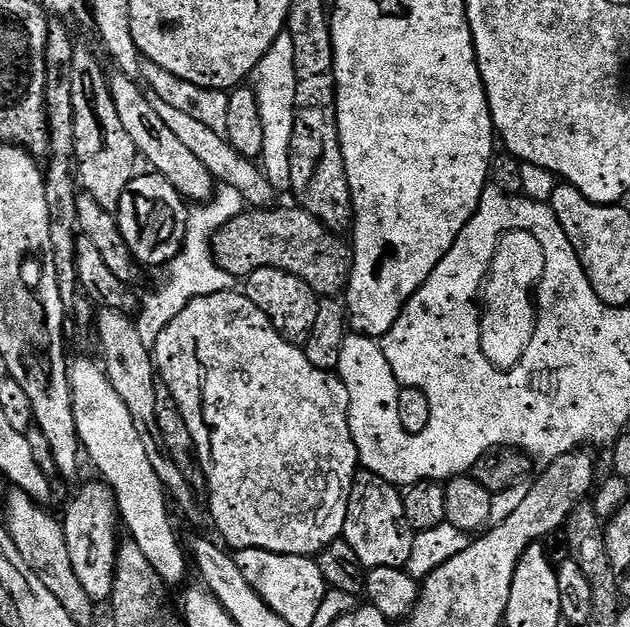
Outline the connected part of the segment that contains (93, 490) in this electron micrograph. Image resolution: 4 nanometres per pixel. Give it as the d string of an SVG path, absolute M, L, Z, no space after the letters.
M105 482L98 484L86 484L70 500L66 508L66 520L61 521L62 529L68 542L68 555L72 558L72 570L76 570L76 578L80 580L80 586L84 588L84 594L88 594L95 602L109 601L114 593L114 567L118 557L118 545L120 535L120 517L118 515L118 503L114 497L114 491Z

